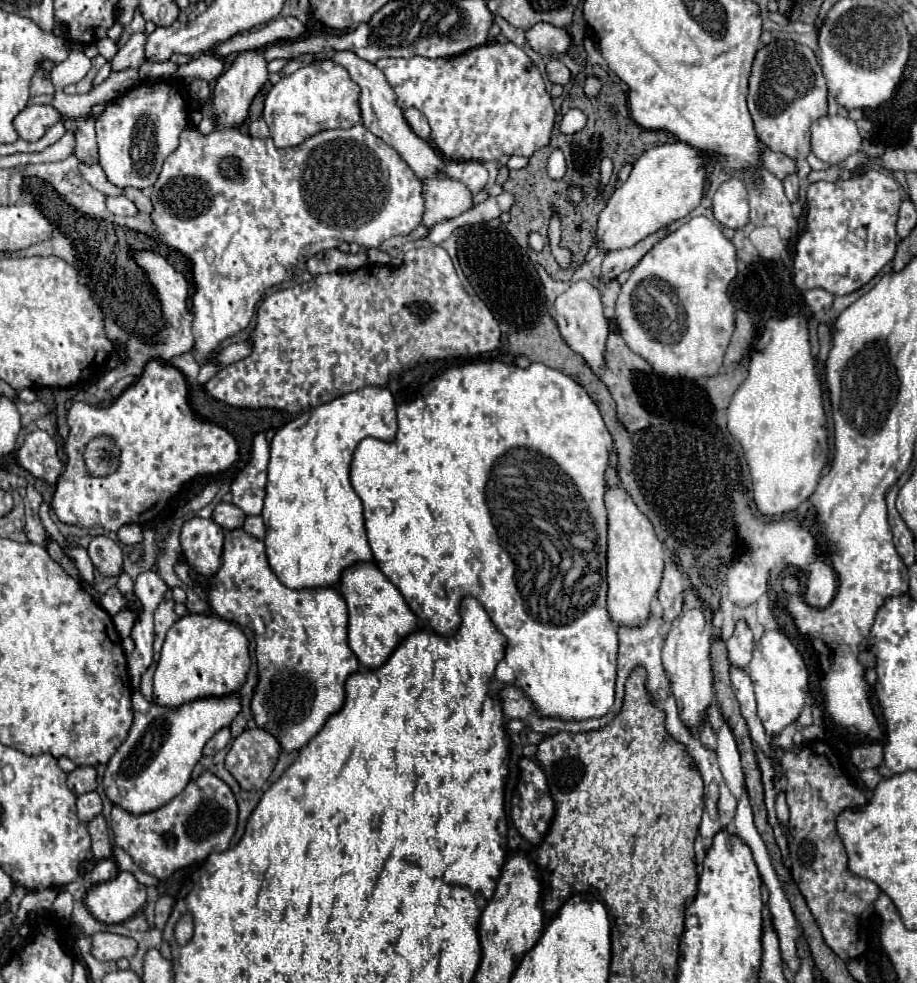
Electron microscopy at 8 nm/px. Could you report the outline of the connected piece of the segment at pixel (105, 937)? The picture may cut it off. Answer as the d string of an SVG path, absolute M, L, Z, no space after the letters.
M107 931L95 933L91 937L91 941L93 941L91 953L99 961L117 961L121 957L131 959L137 951L137 941L135 939L115 935L115 933L107 933Z

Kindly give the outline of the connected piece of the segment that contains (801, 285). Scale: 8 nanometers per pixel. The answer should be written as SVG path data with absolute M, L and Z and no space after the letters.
M873 169L847 181L813 183L807 189L807 229L795 243L793 281L797 289L805 293L823 287L833 295L847 295L869 283L895 255L899 203L897 181Z

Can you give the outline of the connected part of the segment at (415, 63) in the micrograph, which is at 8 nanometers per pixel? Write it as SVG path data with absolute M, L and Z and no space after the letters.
M489 43L469 49L455 57L409 57L409 59L379 59L375 63L387 77L397 95L401 109L419 109L431 125L431 145L453 161L495 161L503 155L531 157L537 149L549 145L555 109L545 89L541 71L525 55L525 51L513 43Z

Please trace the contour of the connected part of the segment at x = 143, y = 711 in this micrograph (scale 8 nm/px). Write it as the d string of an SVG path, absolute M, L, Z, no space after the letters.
M141 689L133 691L133 725L127 741L117 749L117 753L109 759L103 789L105 795L119 805L127 813L143 815L147 811L155 811L169 803L191 779L191 771L201 757L203 745L223 727L231 725L233 717L239 713L239 695L227 697L207 697L197 699L189 705L181 705L179 709L159 707L149 703Z

